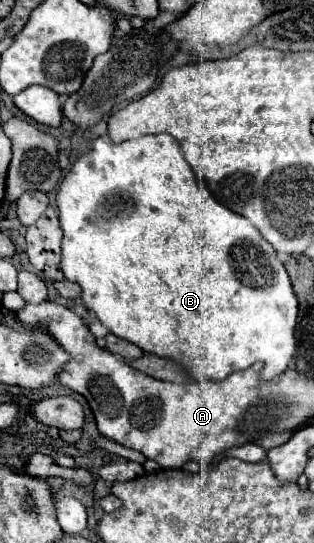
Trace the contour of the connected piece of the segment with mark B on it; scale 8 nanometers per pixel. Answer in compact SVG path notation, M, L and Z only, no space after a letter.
M144 135L138 139L112 143L110 139L98 139L92 149L84 155L80 155L70 171L64 175L58 191L56 191L56 203L58 203L58 219L60 227L64 231L62 239L62 261L60 271L64 277L72 283L78 283L82 287L82 301L88 311L92 311L104 327L108 327L116 337L122 337L134 345L138 345L146 353L154 353L160 357L176 359L182 367L188 369L196 379L200 381L218 381L228 377L232 371L248 369L252 363L262 361L264 363L264 379L274 379L276 375L284 373L288 369L288 361L294 355L296 349L296 317L298 317L298 301L294 297L288 273L270 247L270 243L254 229L254 225L220 205L212 193L198 183L192 167L182 159L180 145L172 135Z

